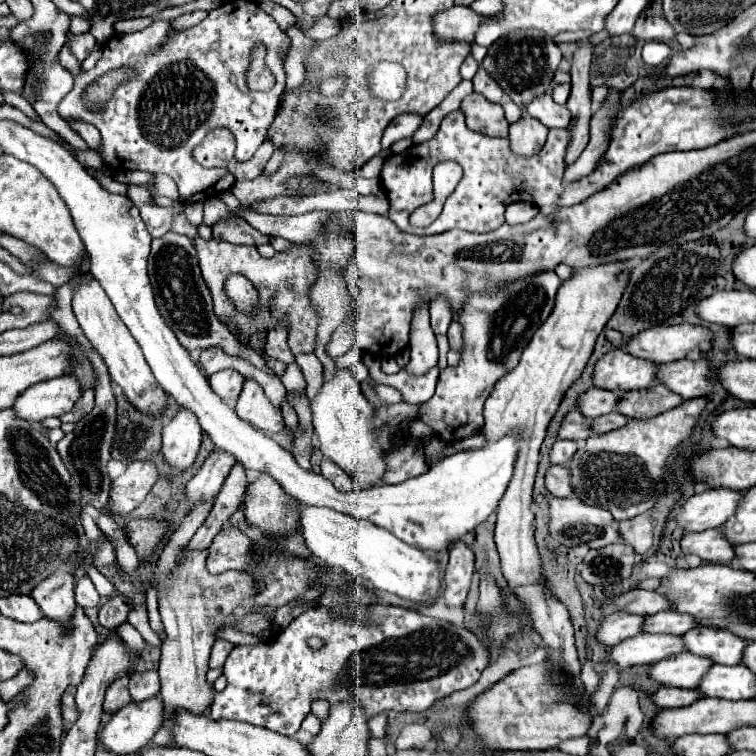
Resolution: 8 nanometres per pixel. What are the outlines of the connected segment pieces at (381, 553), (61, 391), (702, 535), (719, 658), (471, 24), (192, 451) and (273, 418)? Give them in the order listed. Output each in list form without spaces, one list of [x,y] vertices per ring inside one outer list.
[[[293,502],[289,504],[289,508],[297,512],[305,546],[323,564],[367,580],[375,590],[391,592],[413,602],[433,600],[439,592],[439,570],[435,560],[423,550],[405,544],[385,528],[379,528],[369,520],[359,520],[331,508],[311,506],[303,502]]]
[[[57,376],[29,386],[11,406],[15,416],[27,422],[43,422],[51,416],[63,416],[81,396],[79,382],[73,376]]]
[[[711,528],[697,534],[685,534],[681,540],[681,548],[685,554],[697,554],[703,562],[715,562],[715,564],[729,564],[733,560],[733,548],[735,544],[729,544],[725,540],[725,534],[721,528]]]
[[[697,626],[683,636],[685,648],[699,656],[709,656],[717,664],[741,664],[741,650],[749,640],[735,636],[725,628]]]
[[[453,6],[435,16],[433,28],[439,38],[473,42],[473,36],[477,32],[477,28],[481,26],[481,20],[491,20],[491,18],[493,16],[479,14],[469,6]]]
[[[181,408],[181,412],[163,426],[163,446],[161,454],[169,468],[173,470],[189,470],[197,458],[203,430],[197,418]]]
[[[247,378],[243,384],[235,412],[241,420],[249,422],[251,426],[255,426],[257,430],[263,430],[267,434],[275,434],[285,428],[281,412],[277,412],[271,406],[271,402],[265,398],[261,386],[251,378]]]

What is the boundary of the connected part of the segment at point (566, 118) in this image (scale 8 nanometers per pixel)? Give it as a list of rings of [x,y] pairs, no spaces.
[[[549,94],[527,104],[527,112],[547,128],[567,128],[571,122],[571,112],[567,110],[567,106],[559,106]]]

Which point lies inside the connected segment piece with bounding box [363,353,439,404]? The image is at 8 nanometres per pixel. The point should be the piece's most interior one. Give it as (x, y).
(416, 390)

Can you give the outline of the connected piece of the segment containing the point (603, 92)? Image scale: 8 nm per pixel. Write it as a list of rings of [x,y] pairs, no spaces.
[[[606,85],[596,86],[592,89],[592,114],[595,114],[597,110],[601,109],[608,92],[609,88]]]

